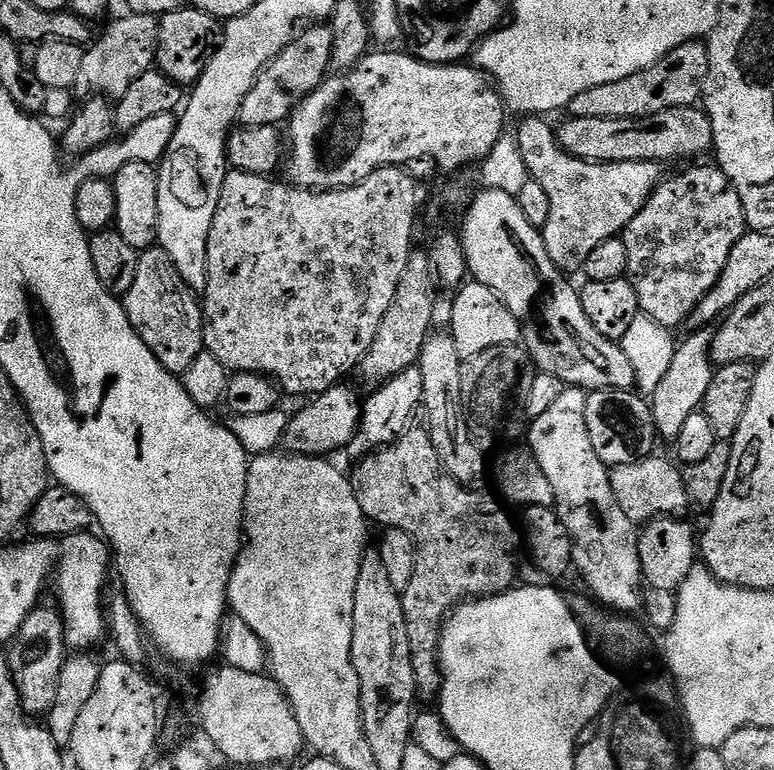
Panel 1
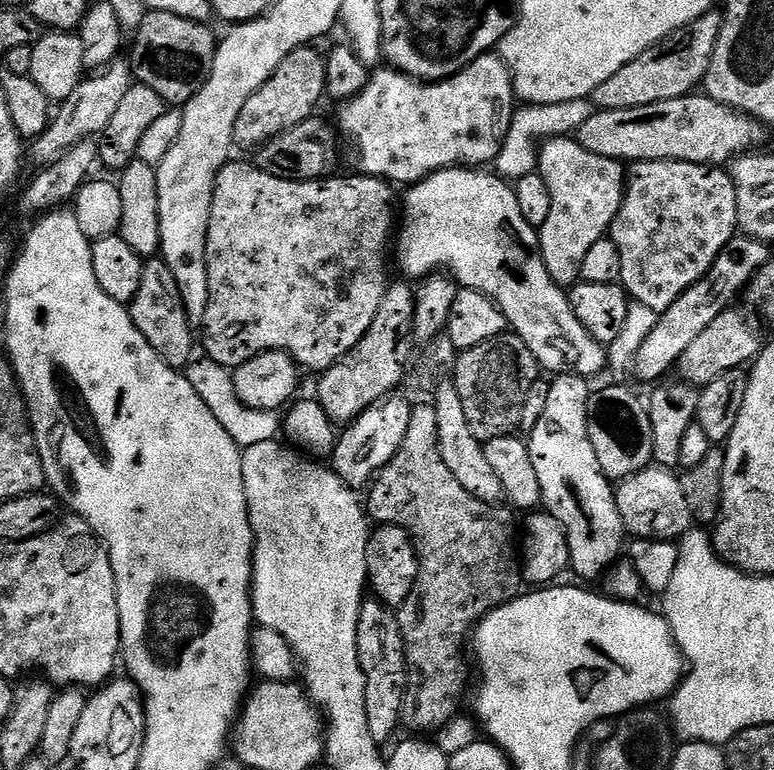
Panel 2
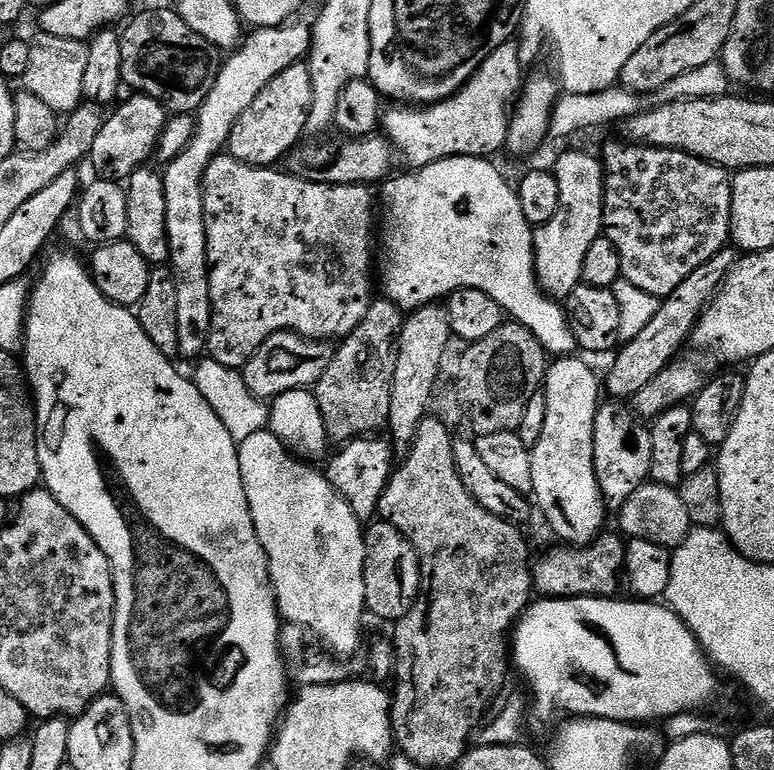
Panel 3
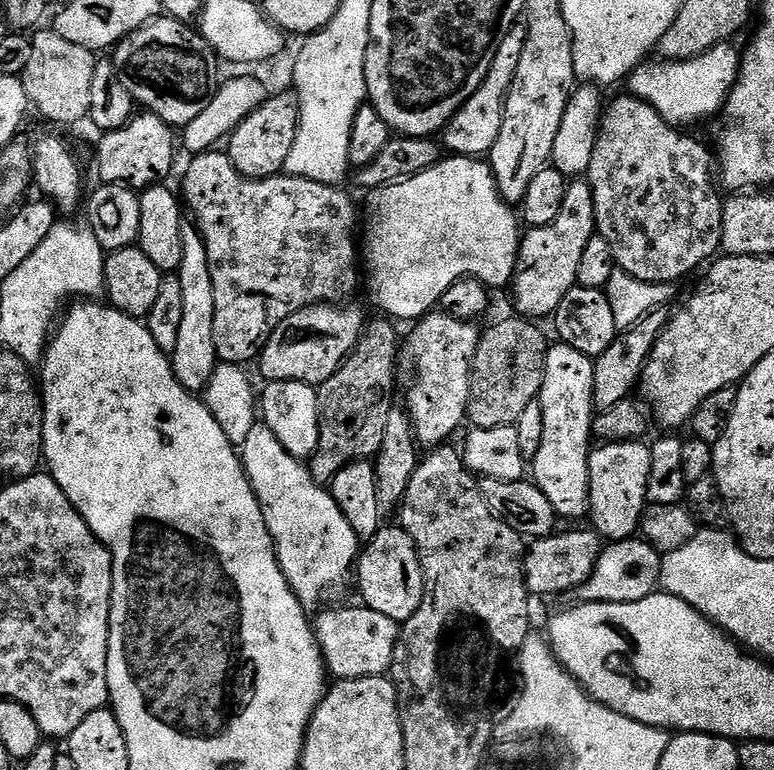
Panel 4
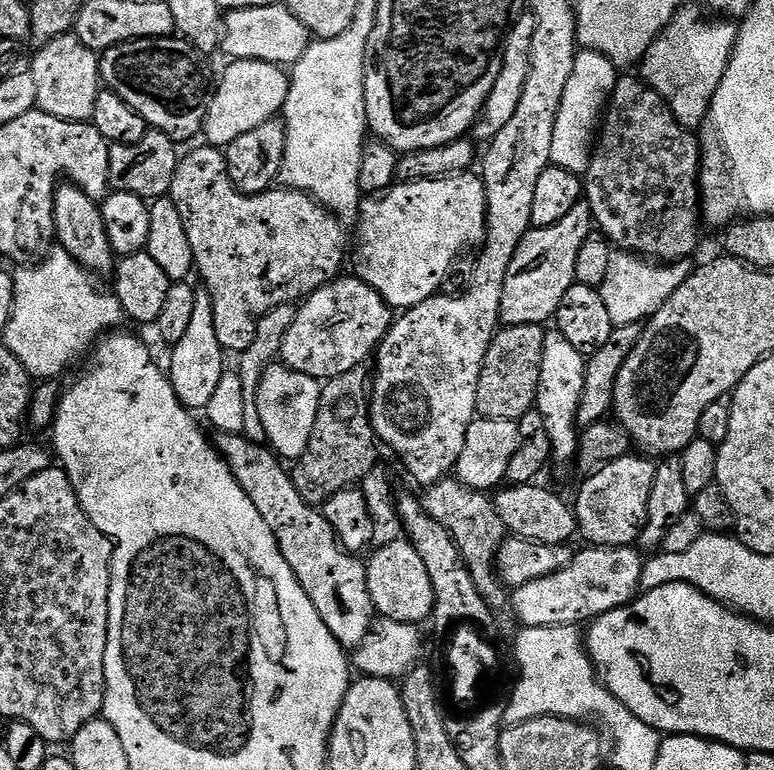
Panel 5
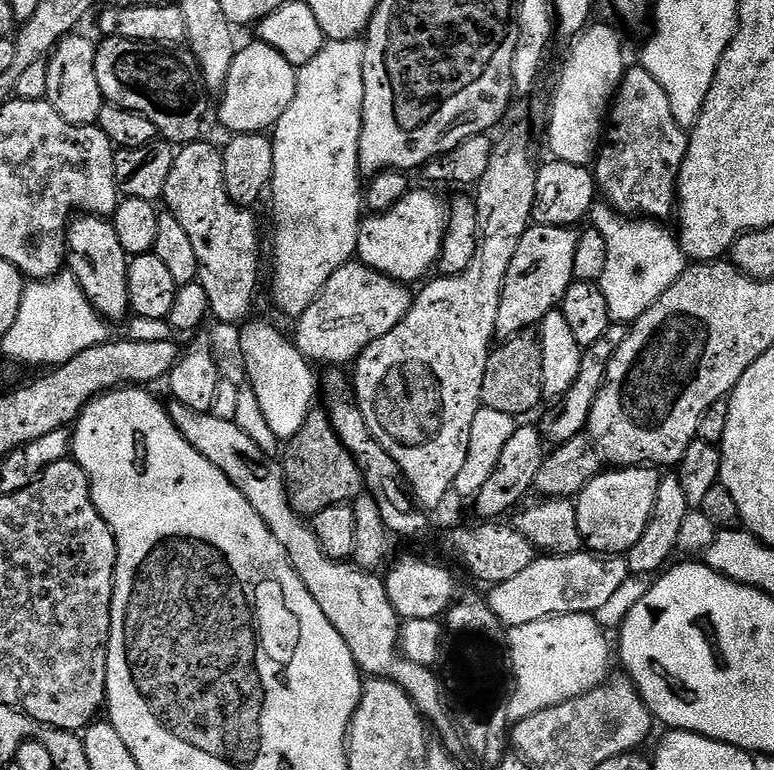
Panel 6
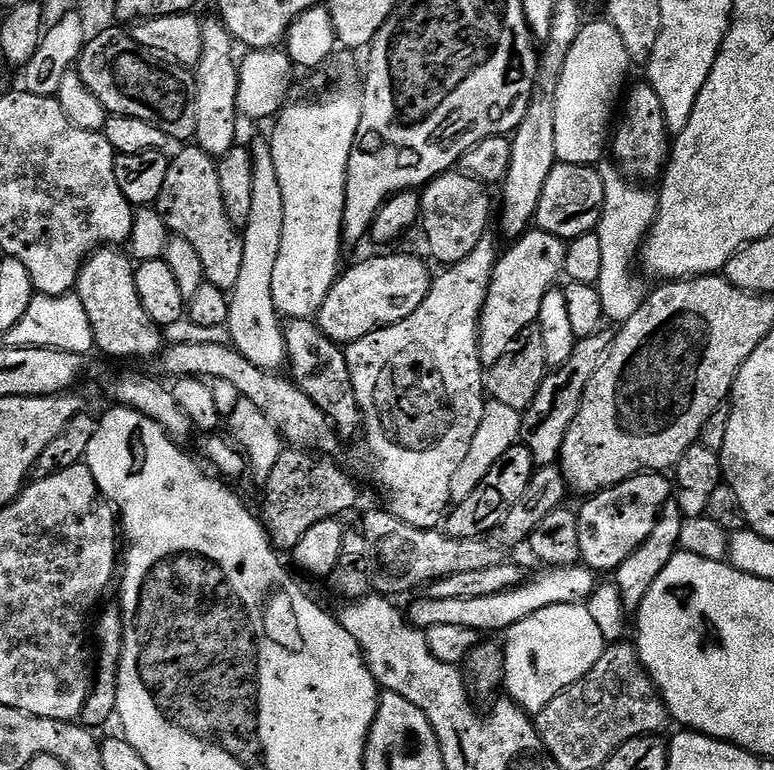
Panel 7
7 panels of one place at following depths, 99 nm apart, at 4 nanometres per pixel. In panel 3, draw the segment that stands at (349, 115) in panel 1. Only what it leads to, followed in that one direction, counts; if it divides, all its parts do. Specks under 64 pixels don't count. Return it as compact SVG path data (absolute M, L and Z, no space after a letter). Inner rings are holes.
M515 39L506 41L473 76L449 98L431 106L392 106L382 116L382 132L392 141L392 147L413 169L425 168L451 156L495 157L495 152L504 152L508 143L508 121L514 111L520 89L526 79L526 65L520 58L520 46Z

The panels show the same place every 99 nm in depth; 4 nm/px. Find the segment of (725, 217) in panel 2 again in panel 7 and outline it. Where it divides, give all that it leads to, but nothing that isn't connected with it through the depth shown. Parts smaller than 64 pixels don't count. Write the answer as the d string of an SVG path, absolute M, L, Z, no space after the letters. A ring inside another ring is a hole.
M640 82L631 88L632 85L627 89L622 100L624 113L621 116L619 113L618 123L610 140L610 156L618 165L625 180L652 182L648 180L655 181L663 173L670 155L670 133L666 114L662 106L662 98L654 94L654 90L647 82Z

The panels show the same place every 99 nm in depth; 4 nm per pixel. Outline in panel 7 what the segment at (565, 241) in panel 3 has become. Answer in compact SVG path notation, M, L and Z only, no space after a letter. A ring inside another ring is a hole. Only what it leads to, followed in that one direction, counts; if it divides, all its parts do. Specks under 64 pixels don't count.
M529 230L511 245L508 253L501 255L496 262L496 269L492 272L492 281L486 294L486 302L480 308L480 361L485 369L494 366L502 354L506 354L510 342L526 330L526 326L537 323L542 310L542 298L557 283L556 275L559 277L564 270L564 259L566 258L565 241L560 240L554 234L546 234L539 230Z

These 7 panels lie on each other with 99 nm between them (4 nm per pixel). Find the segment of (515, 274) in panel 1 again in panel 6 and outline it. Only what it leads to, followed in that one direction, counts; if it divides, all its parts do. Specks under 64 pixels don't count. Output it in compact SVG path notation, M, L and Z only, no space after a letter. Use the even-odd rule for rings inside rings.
M409 190L402 202L385 212L368 214L361 219L356 256L359 263L373 268L375 272L402 285L412 286L415 280L423 281L429 275L427 272L437 267L445 231L445 201L440 201L432 192Z

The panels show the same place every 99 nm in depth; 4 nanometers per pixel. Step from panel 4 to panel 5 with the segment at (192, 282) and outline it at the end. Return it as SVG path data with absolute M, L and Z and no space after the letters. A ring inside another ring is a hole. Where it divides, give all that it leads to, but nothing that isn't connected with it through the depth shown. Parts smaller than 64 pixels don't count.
M197 291L190 327L186 329L182 342L171 345L170 352L172 361L166 364L166 371L169 382L174 386L174 394L178 394L180 401L189 410L207 409L210 397L214 395L214 390L218 387L218 382L222 382L226 371L226 350L218 342L218 334L214 330L214 310L208 292Z

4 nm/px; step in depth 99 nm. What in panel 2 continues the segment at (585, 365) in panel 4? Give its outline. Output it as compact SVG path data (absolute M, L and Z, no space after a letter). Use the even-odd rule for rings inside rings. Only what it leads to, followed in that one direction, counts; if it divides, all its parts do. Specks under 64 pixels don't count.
M560 374L555 377L550 383L550 394L546 397L546 410L542 414L542 418L534 426L534 430L527 437L526 443L530 450L530 462L534 462L534 474L538 474L538 486L540 487L540 498L543 507L554 518L558 518L558 522L562 526L562 530L566 534L568 539L568 545L570 546L570 568L574 573L577 572L584 580L596 580L599 581L601 577L607 573L608 569L621 559L623 550L626 548L626 540L624 544L624 536L626 537L626 529L622 522L622 514L618 510L616 505L616 494L614 491L613 481L609 480L605 476L602 466L598 466L598 457L594 455L594 442L590 442L590 430L588 429L588 400L593 394L593 389L588 388L589 381L585 377L575 374Z

